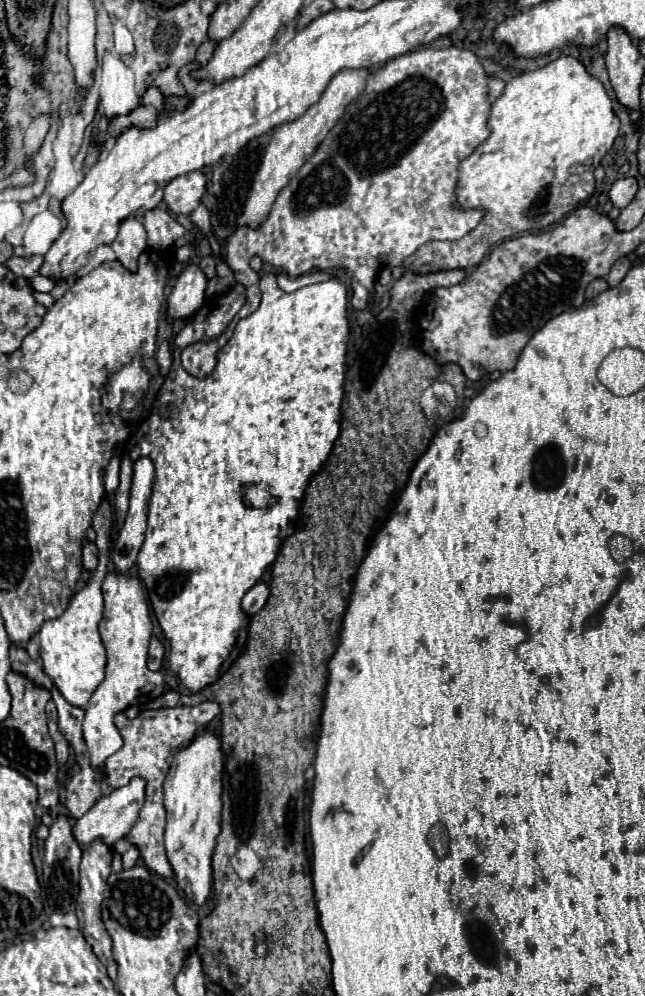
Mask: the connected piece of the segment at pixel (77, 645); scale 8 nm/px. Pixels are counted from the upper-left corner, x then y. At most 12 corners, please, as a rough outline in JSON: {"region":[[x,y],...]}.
{"region":[[111,504],[93,516],[99,561],[69,608],[41,626],[43,670],[85,708],[105,678],[101,582]]}

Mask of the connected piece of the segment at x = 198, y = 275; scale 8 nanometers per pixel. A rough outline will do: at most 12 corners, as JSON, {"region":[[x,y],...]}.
{"region":[[189,264],[167,298],[169,318],[189,318],[205,302],[205,272]]}

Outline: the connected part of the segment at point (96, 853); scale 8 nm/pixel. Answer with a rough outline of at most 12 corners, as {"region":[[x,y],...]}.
{"region":[[101,838],[83,848],[77,918],[85,940],[117,978],[101,918],[113,850]]}

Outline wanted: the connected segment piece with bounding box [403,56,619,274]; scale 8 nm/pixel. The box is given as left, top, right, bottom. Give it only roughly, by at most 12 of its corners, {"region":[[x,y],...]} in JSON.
{"region":[[573,56],[519,74],[459,164],[465,238],[403,268],[471,270],[587,202],[619,134]]}

